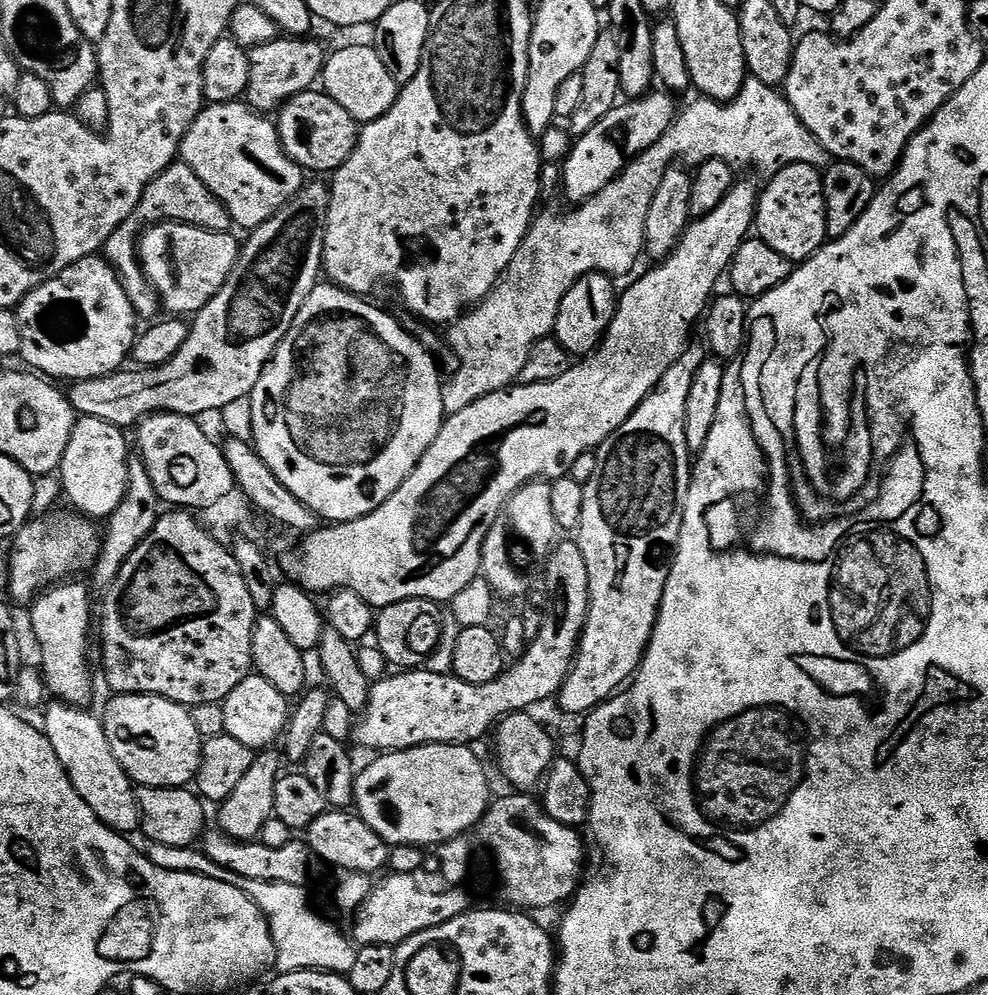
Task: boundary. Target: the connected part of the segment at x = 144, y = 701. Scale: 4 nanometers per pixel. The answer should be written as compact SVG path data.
M116 694L102 711L102 723L114 758L137 785L146 788L183 788L191 785L200 765L202 741L194 730L192 713L161 696Z

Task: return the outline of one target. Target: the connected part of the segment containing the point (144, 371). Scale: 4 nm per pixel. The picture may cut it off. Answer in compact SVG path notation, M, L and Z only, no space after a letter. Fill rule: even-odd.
M305 183L300 193L290 198L290 202L286 202L278 214L247 233L248 241L243 241L240 257L230 270L222 290L218 290L218 294L202 311L195 313L193 320L196 321L191 321L186 342L182 342L182 350L178 350L170 362L159 364L156 368L140 368L136 372L121 370L109 376L75 381L69 387L72 389L67 389L66 395L77 417L102 418L102 422L110 422L110 426L129 430L135 429L147 416L173 412L176 416L200 418L203 412L219 413L220 409L230 406L234 398L251 397L264 367L290 330L298 310L302 310L306 298L310 298L321 279L324 219L328 216L329 195L327 183Z

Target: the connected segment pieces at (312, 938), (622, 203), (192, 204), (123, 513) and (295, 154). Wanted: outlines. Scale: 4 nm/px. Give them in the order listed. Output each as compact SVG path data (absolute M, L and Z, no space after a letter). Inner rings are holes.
M140 828L127 833L126 840L134 850L138 850L162 869L202 874L204 877L214 878L215 881L226 882L226 886L234 886L246 893L268 920L270 934L274 938L276 947L274 968L277 973L335 972L347 974L354 966L354 958L358 951L356 941L345 933L344 937L322 913L312 909L312 900L308 897L307 887L286 882L258 882L254 878L242 878L233 871L218 866L199 849L165 846L154 842Z
M751 78L745 80L742 90L728 104L696 98L693 104L688 104L685 108L683 105L666 134L662 134L662 138L658 138L658 142L654 142L650 150L631 157L618 174L618 178L614 178L602 191L594 194L594 198L568 210L572 212L566 213L565 216L555 216L552 212L541 211L533 219L532 226L518 254L514 254L512 264L506 273L506 282L508 280L510 284L514 300L510 300L502 289L495 288L490 295L480 300L472 309L465 311L463 316L447 327L448 346L459 361L459 367L450 380L447 379L441 385L445 415L460 413L474 401L513 385L519 379L533 345L540 340L549 339L555 333L562 298L566 298L570 286L574 286L578 278L591 272L603 272L606 276L619 278L639 262L640 256L642 260L645 255L646 210L650 210L650 201L654 199L666 170L679 164L699 166L711 160L721 160L737 170L757 168L758 171L765 172L765 177L768 178L791 164L809 164L823 170L830 163L826 146L822 146L822 142L818 142L818 138L814 138L814 134L806 130L798 114L794 114L788 97L777 89L766 86L766 82L758 82Z
M174 162L166 170L162 170L162 174L158 174L158 178L150 182L150 186L146 186L134 214L130 214L130 218L126 218L126 222L122 222L122 226L118 226L114 234L110 234L102 249L104 259L116 271L126 298L130 298L130 306L134 306L137 317L144 322L157 319L158 297L140 265L138 237L149 226L165 222L192 224L196 228L205 228L211 232L227 232L233 227L226 206L222 206L222 202L208 189L206 182L202 182L202 178L198 178L198 174L194 174L194 170L190 170L186 163Z
M139 454L129 455L128 458L128 492L124 496L124 501L118 506L118 510L114 510L112 516L107 517L106 525L108 524L108 536L106 532L106 539L102 544L102 551L100 557L96 560L95 568L91 569L90 577L91 583L97 584L101 590L111 588L112 583L118 578L118 574L122 570L122 566L130 558L130 554L134 554L134 550L138 550L138 546L142 546L142 542L150 534L150 530L154 530L154 526L160 521L162 515L162 501L158 490L154 490L154 482L150 482L150 474L146 474L146 466L144 460Z
M323 90L299 92L297 96L290 98L278 109L274 123L284 152L308 174L335 174L346 162L346 158L350 158L356 139L360 136L357 120Z

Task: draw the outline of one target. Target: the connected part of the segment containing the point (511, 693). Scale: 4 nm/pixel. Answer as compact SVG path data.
M564 538L559 541L553 547L552 553L548 556L548 563L544 565L542 569L542 584L544 580L544 588L546 591L548 591L548 608L546 607L546 611L544 612L544 621L542 622L542 630L538 630L538 638L534 638L530 643L525 647L523 656L519 657L515 661L516 664L513 666L505 667L504 671L500 673L500 676L498 678L494 678L494 682L486 682L485 684L471 684L470 682L462 682L458 679L458 677L455 674L447 674L448 676L443 676L440 672L424 672L425 670L404 670L401 671L399 674L392 674L396 676L388 676L385 678L385 680L375 681L375 683L372 684L372 689L370 690L370 698L368 699L368 706L364 709L363 712L359 713L358 719L356 721L356 726L354 729L354 740L355 743L360 743L362 747L369 748L370 751L372 751L372 754L383 754L385 752L404 752L408 748L417 748L418 746L422 746L423 744L462 744L465 746L472 746L475 745L475 740L480 740L483 738L484 735L487 737L489 733L493 731L494 725L499 721L500 717L502 716L509 716L512 712L526 712L532 709L535 709L535 704L540 704L543 702L543 700L548 700L551 698L559 697L560 695L560 688L563 686L563 684L566 682L566 678L568 677L568 671L571 670L572 664L574 661L576 661L576 650L580 646L580 636L584 633L584 623L586 622L586 618L588 617L588 599L590 598L590 578L586 574L586 558L582 558L582 550L580 549L579 543L575 539L572 538Z

